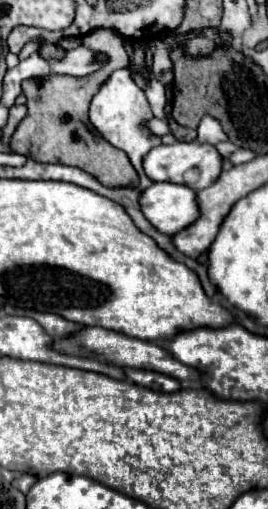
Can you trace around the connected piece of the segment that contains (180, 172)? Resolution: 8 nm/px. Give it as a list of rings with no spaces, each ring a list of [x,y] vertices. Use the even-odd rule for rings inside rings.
[[[177,141],[173,145],[157,145],[143,159],[143,169],[151,181],[179,183],[195,191],[205,189],[207,185],[213,185],[221,173],[221,167],[223,167],[223,157],[219,155],[217,147],[209,143],[199,143],[199,141],[189,141],[189,143]]]

